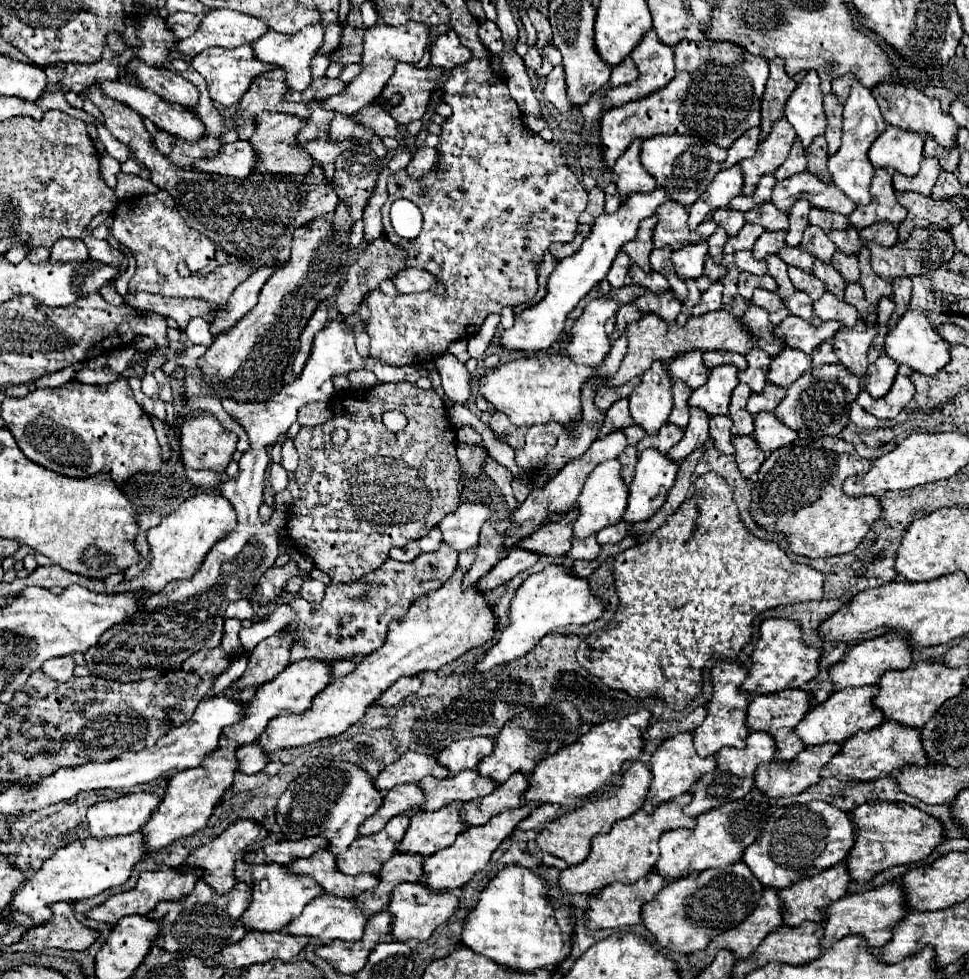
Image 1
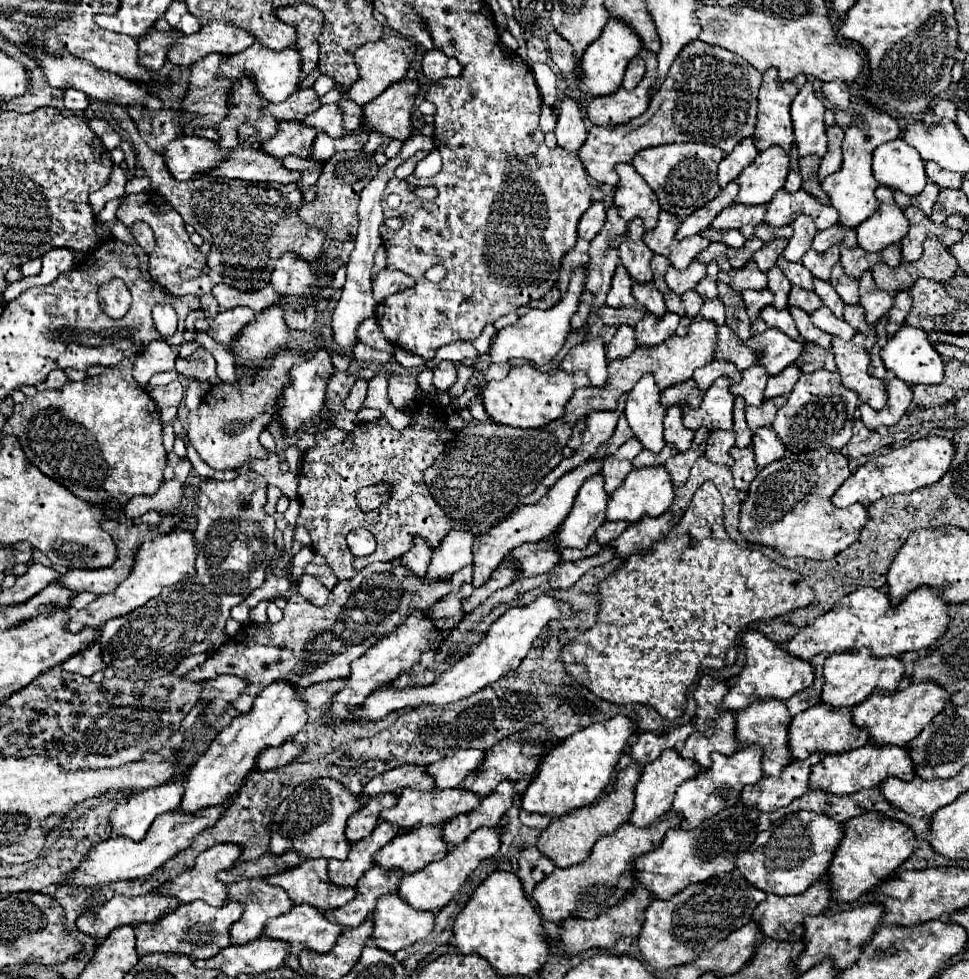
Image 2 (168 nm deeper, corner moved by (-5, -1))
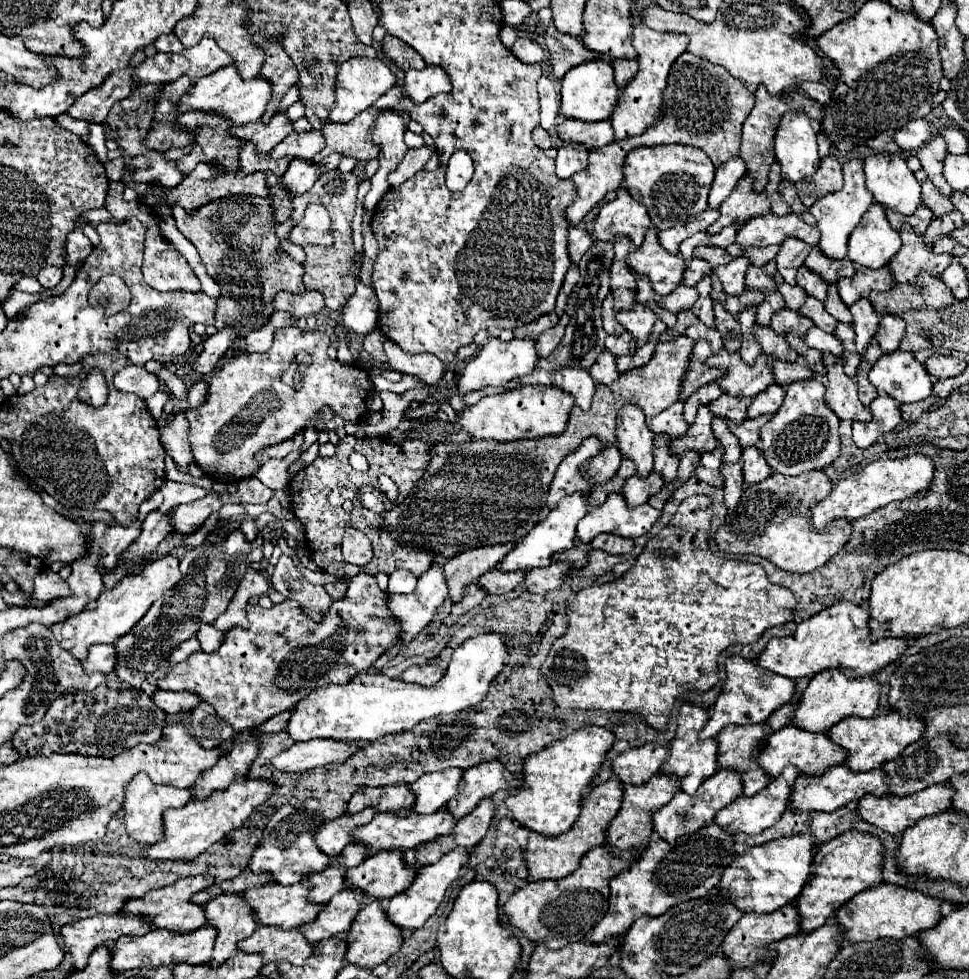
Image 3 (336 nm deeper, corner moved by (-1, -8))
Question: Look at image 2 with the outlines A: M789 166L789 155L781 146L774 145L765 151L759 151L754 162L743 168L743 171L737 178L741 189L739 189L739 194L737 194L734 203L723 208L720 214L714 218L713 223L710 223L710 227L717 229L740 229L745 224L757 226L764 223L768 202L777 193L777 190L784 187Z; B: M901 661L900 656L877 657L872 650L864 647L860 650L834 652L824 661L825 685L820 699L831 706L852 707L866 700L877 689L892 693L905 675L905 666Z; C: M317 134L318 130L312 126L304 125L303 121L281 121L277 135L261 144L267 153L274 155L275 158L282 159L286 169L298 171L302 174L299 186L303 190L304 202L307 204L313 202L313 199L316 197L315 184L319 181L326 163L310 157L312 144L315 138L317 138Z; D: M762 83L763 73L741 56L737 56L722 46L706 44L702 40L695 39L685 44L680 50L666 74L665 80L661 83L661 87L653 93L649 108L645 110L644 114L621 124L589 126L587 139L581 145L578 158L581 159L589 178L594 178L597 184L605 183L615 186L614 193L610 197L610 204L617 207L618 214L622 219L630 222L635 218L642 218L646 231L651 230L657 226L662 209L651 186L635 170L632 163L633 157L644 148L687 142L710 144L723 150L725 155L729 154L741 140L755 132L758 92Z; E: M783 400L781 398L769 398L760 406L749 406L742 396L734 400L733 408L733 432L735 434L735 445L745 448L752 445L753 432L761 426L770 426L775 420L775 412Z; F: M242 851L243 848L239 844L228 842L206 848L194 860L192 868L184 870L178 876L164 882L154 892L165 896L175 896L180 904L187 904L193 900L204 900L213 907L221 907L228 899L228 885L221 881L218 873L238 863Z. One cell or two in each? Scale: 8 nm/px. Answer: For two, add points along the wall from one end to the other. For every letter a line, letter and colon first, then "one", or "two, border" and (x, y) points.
A: two, border (734, 203), (751, 204), (767, 204)
B: one
C: two, border (309, 157), (288, 153), (282, 159)
D: two, border (631, 163), (621, 162), (613, 168), (618, 176), (615, 187)
E: two, border (748, 405), (744, 409), (744, 415), (746, 424), (753, 431)
F: one

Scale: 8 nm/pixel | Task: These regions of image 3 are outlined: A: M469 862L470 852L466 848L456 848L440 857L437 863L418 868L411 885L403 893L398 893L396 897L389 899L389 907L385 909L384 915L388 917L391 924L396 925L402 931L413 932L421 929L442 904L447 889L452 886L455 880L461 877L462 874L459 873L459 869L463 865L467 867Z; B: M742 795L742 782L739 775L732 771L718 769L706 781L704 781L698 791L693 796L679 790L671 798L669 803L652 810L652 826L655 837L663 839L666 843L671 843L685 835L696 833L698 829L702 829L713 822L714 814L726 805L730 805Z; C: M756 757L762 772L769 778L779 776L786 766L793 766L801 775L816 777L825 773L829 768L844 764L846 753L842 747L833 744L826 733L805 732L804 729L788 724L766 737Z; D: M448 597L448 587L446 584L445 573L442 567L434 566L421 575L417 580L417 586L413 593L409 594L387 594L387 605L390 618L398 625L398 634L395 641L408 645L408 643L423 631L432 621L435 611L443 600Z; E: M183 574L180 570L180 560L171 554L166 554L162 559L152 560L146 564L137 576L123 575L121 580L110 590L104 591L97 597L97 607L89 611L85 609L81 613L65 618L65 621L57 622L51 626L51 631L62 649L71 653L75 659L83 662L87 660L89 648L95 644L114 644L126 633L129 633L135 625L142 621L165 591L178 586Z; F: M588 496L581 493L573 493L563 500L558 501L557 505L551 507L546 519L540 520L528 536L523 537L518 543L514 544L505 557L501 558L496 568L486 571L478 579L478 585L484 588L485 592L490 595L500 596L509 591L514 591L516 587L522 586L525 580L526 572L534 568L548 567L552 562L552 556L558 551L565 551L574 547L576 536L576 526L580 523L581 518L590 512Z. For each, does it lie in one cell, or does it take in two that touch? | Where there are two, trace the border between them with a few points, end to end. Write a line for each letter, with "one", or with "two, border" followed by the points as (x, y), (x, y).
A: one
B: one
C: one
D: one
E: one
F: two, border (496, 568), (502, 571), (525, 572)

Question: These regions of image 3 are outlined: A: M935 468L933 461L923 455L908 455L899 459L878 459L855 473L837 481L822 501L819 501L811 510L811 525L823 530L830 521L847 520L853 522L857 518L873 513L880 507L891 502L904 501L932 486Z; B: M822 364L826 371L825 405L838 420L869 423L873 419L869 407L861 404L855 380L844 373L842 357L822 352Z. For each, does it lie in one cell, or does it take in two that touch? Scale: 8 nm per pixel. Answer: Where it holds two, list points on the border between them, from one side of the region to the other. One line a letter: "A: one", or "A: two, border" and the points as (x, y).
A: one
B: one

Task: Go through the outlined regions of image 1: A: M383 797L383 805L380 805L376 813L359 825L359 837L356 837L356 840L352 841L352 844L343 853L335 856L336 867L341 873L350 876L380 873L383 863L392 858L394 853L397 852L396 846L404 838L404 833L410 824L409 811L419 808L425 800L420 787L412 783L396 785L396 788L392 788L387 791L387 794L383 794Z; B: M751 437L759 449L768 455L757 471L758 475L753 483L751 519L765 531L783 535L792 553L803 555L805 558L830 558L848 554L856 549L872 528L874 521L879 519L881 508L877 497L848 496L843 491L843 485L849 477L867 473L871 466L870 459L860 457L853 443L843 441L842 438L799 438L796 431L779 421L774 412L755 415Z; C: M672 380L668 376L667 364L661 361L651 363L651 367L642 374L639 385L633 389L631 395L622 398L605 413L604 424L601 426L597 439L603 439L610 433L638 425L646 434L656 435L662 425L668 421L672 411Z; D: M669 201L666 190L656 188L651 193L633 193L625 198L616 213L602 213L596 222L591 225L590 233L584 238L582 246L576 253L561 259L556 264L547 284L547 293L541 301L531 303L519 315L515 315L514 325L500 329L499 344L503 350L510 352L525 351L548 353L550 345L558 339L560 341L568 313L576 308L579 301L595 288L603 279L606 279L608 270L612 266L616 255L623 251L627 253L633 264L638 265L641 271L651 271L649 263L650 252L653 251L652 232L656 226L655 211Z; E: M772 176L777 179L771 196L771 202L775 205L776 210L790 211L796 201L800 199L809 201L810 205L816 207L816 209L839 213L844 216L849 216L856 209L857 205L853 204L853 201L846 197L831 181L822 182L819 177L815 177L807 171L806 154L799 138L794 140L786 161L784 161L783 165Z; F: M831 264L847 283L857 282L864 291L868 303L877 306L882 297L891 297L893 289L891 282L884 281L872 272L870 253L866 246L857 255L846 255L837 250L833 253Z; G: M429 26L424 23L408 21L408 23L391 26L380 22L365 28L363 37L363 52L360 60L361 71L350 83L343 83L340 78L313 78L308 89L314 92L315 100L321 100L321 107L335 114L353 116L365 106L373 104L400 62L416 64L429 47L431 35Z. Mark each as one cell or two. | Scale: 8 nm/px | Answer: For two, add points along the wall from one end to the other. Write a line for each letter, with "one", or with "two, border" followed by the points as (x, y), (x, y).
A: two, border (407, 813), (396, 814), (375, 833), (359, 836)
B: two, border (798, 437), (782, 447), (776, 448), (768, 455)
C: two, border (627, 398), (629, 416), (635, 424)
D: two, border (654, 214), (647, 216), (638, 224), (634, 236), (621, 249)
E: two, border (806, 170), (791, 175), (777, 181)
F: two, border (857, 256), (858, 269), (858, 281)
G: two, border (347, 83), (340, 92), (321, 102)

